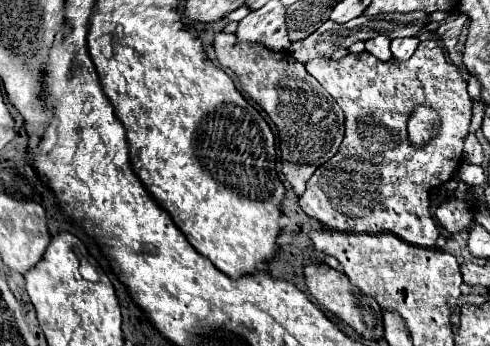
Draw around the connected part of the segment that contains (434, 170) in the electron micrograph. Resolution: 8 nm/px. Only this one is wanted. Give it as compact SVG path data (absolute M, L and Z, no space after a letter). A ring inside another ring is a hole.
M421 41L417 51L403 63L397 59L379 61L377 57L363 53L349 53L341 61L333 59L313 59L307 65L307 71L329 91L337 105L345 113L345 139L335 157L317 167L317 171L307 181L305 193L299 197L301 209L321 221L325 227L335 231L355 231L355 233L395 233L403 241L419 247L435 247L439 237L437 225L429 213L429 189L451 179L455 167L461 163L463 155L463 137L469 133L473 99L467 93L467 83L459 67L447 61L445 51L437 47L435 41ZM417 103L439 109L441 127L437 139L429 147L415 149L407 139L407 119Z

